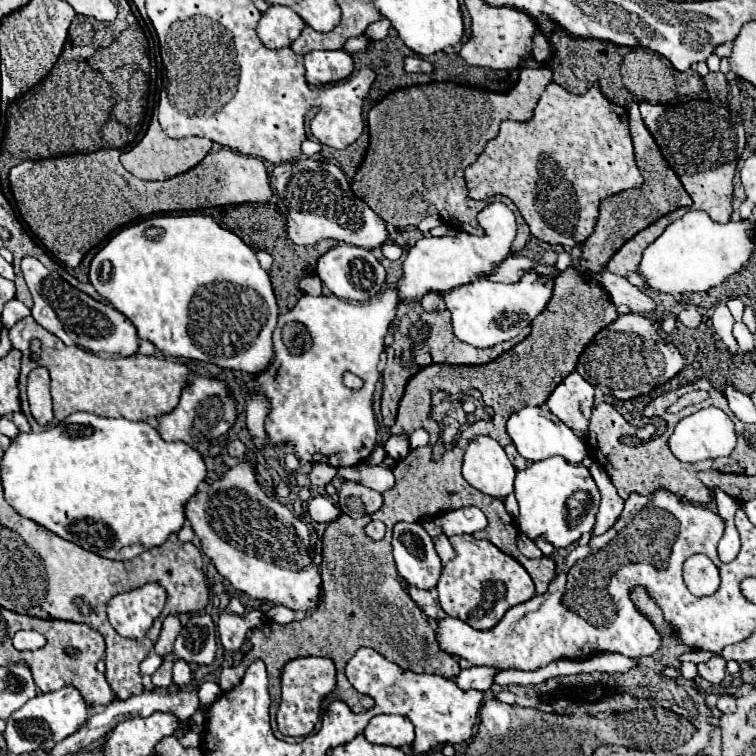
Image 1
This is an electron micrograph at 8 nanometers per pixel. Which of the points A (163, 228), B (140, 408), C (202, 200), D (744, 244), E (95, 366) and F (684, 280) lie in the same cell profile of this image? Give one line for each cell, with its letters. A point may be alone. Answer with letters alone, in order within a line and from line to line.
A
B E
C
D F

